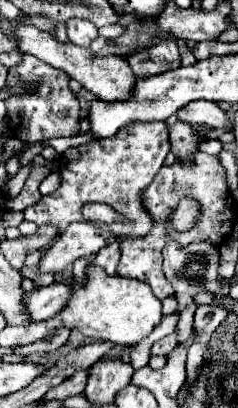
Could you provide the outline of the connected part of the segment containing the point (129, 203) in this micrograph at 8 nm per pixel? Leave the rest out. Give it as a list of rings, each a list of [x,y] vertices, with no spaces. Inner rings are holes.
[[[133,122],[131,126],[123,126],[115,136],[111,138],[99,138],[91,140],[89,144],[69,148],[61,156],[59,174],[61,174],[61,186],[49,196],[43,196],[39,204],[27,208],[25,220],[41,224],[57,226],[61,232],[73,224],[83,220],[81,208],[85,204],[107,204],[121,216],[125,216],[125,224],[111,224],[115,226],[117,240],[123,242],[127,238],[125,234],[131,234],[131,238],[141,238],[147,234],[153,226],[151,216],[143,210],[139,194],[143,188],[147,188],[153,180],[153,176],[163,166],[165,158],[169,154],[169,134],[165,122]]]

